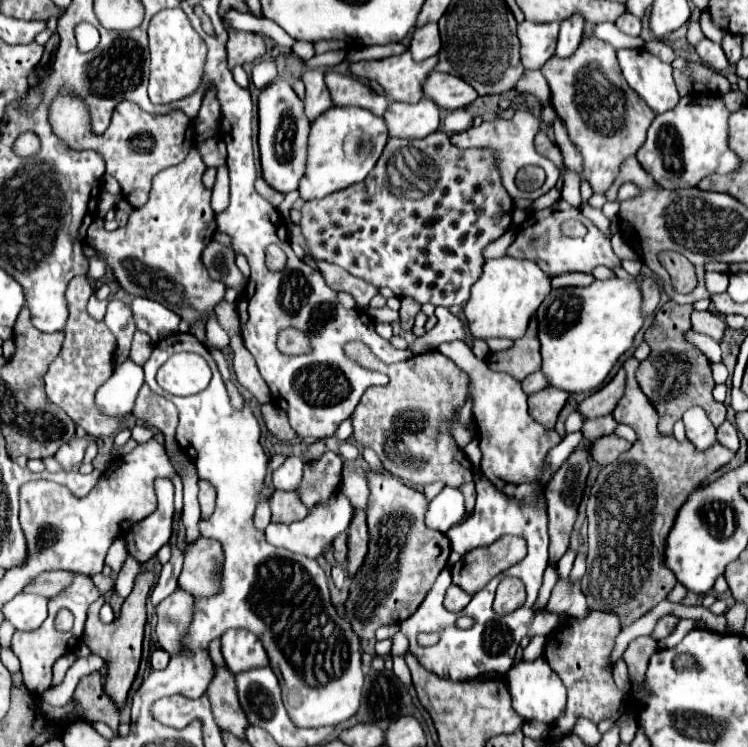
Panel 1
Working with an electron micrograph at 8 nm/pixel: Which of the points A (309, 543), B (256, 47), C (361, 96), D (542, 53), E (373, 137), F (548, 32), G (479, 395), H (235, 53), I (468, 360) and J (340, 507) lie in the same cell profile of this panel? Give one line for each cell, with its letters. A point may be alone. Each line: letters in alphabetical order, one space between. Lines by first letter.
A J
B H
C
D F
E
G I

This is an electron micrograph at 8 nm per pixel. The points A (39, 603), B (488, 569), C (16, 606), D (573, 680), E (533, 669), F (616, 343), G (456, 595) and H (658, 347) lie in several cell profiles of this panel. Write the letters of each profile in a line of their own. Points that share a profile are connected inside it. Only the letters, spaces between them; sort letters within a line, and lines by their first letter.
A C
B
D
E
F
G
H

